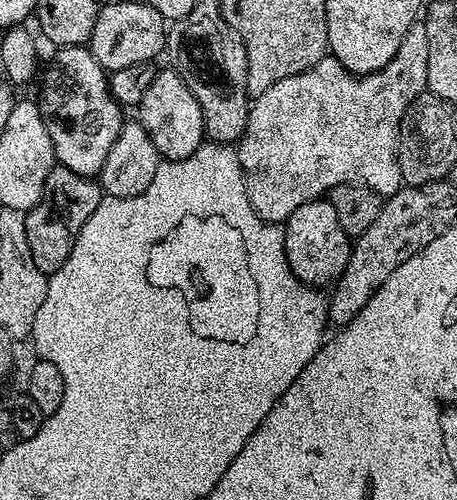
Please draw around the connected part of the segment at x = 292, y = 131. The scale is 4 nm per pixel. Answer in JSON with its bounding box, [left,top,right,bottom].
[236,22,428,225]

